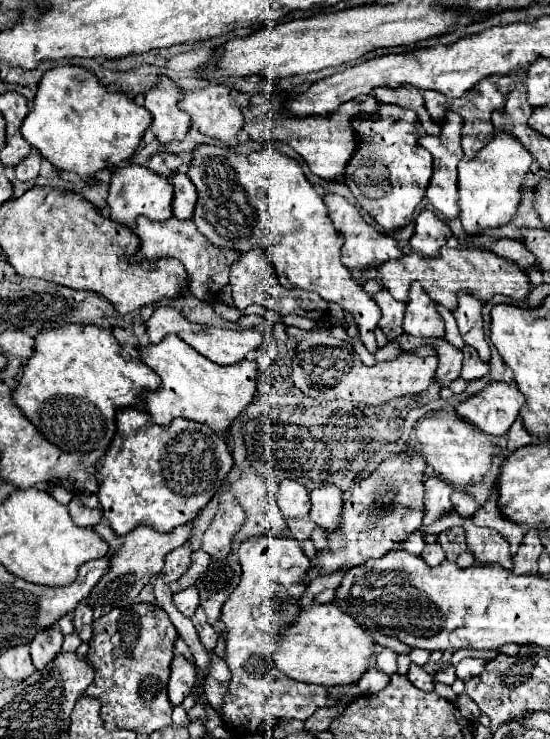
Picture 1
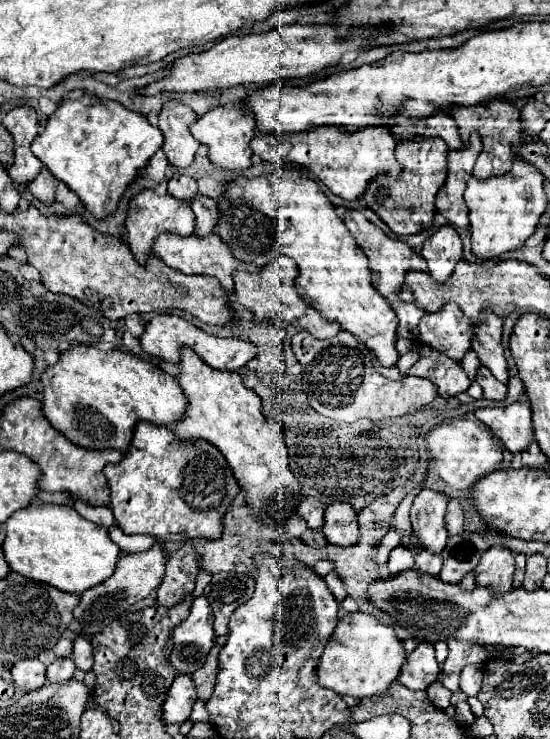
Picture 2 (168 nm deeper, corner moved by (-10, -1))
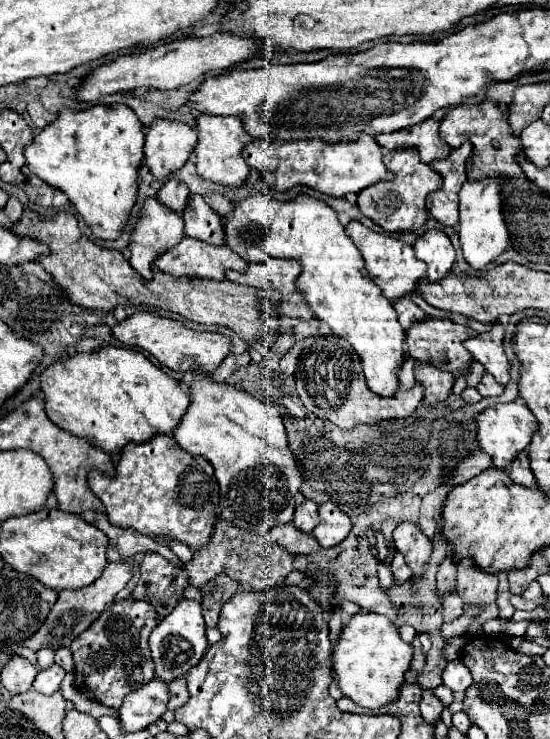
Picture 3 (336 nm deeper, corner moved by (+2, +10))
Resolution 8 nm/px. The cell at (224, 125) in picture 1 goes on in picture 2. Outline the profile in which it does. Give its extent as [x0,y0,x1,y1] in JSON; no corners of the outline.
[192,105,254,173]

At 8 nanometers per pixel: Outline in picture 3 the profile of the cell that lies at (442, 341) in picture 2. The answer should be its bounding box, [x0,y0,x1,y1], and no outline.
[406,316,476,376]

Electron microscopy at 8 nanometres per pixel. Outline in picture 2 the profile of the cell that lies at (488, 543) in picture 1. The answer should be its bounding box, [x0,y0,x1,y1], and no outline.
[474,549,514,595]

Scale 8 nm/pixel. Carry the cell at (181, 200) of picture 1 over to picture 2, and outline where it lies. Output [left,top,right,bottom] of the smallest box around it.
[190,195,220,237]

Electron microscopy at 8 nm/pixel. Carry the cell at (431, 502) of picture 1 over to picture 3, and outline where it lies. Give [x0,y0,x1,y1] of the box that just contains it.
[392,522,432,578]

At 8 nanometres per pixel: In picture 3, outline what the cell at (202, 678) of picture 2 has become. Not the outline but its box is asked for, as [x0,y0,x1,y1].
[168,678,188,710]

